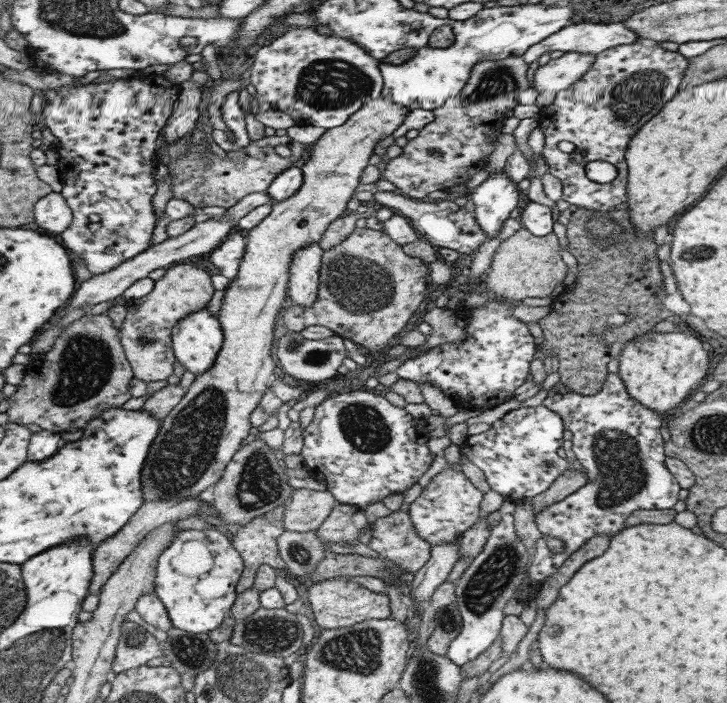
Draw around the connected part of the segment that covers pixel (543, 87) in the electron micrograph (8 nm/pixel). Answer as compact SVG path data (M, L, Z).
M565 52L558 58L549 59L546 64L536 68L533 88L537 92L558 93L565 90L587 72L593 59L595 54L581 52Z

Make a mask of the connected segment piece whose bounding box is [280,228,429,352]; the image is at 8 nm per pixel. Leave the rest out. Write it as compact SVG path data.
M355 228L340 244L325 250L320 260L317 299L307 307L292 302L283 310L280 316L287 331L298 333L307 326L325 326L341 340L352 340L357 346L367 347L369 344L375 346L375 352L386 347L387 342L395 334L399 334L401 328L405 327L407 320L411 318L411 314L423 302L427 292L426 277L429 270L423 265L424 262L404 254L402 246L393 243L393 240L377 230Z

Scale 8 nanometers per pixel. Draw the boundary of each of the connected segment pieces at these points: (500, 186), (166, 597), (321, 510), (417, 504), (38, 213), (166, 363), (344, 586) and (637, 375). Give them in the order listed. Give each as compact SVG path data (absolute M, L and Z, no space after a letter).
M500 170L499 172L487 175L487 178L473 188L471 193L466 195L475 205L473 210L473 219L479 229L485 234L486 240L495 238L499 234L499 230L503 226L503 222L507 220L510 212L517 206L517 186L507 178L507 174Z
M213 528L181 530L173 536L171 544L168 544L157 558L154 593L163 603L173 627L193 634L207 634L215 630L223 618L229 616L229 608L237 595L235 585L242 570L241 555L232 547L232 543L224 533Z
M292 490L284 506L282 525L285 531L315 531L331 512L336 500L329 491Z
M448 464L422 488L421 493L409 503L409 517L421 540L429 546L455 542L459 535L479 520L482 493L461 473L457 466Z
M53 191L35 200L33 213L37 231L50 236L63 233L72 222L72 213L65 203L65 198Z
M176 263L154 282L149 294L126 303L126 314L121 322L118 336L120 346L131 367L133 377L147 382L166 380L173 374L174 355L170 346L171 331L175 322L199 308L205 308L213 296L213 286L208 274L198 266Z
M333 578L318 581L309 587L307 602L311 608L313 620L321 630L345 628L351 624L363 622L363 620L381 620L390 617L389 600L385 592L381 594L371 592L351 579Z
M651 329L637 337L623 344L617 361L619 378L629 396L645 409L671 412L695 393L707 378L709 356L699 340L681 330L661 333Z

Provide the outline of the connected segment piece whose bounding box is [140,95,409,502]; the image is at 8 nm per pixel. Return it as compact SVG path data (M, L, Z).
M377 96L369 99L345 120L341 126L325 129L325 133L311 145L309 157L301 167L302 183L293 195L272 204L272 210L251 231L245 232L246 246L238 264L236 278L229 282L223 292L223 300L217 312L221 326L222 346L213 360L213 366L199 376L195 376L179 402L167 412L160 421L157 436L151 441L147 456L141 469L141 493L143 502L153 500L185 500L196 498L200 493L210 490L217 483L223 468L231 460L249 434L249 414L255 410L263 392L271 381L275 364L270 356L273 341L273 324L281 302L285 300L288 282L288 267L293 254L299 248L317 244L328 225L346 213L346 203L357 184L359 176L366 167L367 159L373 154L373 148L379 140L391 135L409 110L389 99Z

